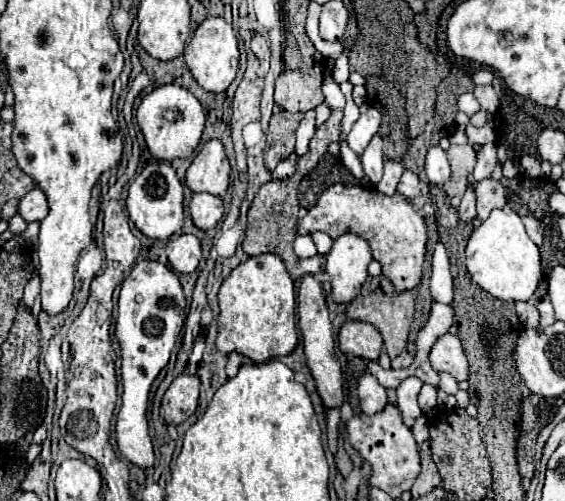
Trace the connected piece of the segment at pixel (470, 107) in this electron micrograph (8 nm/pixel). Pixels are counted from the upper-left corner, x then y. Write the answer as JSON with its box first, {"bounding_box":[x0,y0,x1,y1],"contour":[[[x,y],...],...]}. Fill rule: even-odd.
{"bounding_box":[457,93,481,117],"contour":[[[463,93],[463,95],[459,97],[457,105],[459,105],[459,111],[463,111],[463,113],[465,113],[465,115],[469,115],[469,117],[471,117],[471,115],[475,115],[475,113],[481,109],[473,93]]]}

